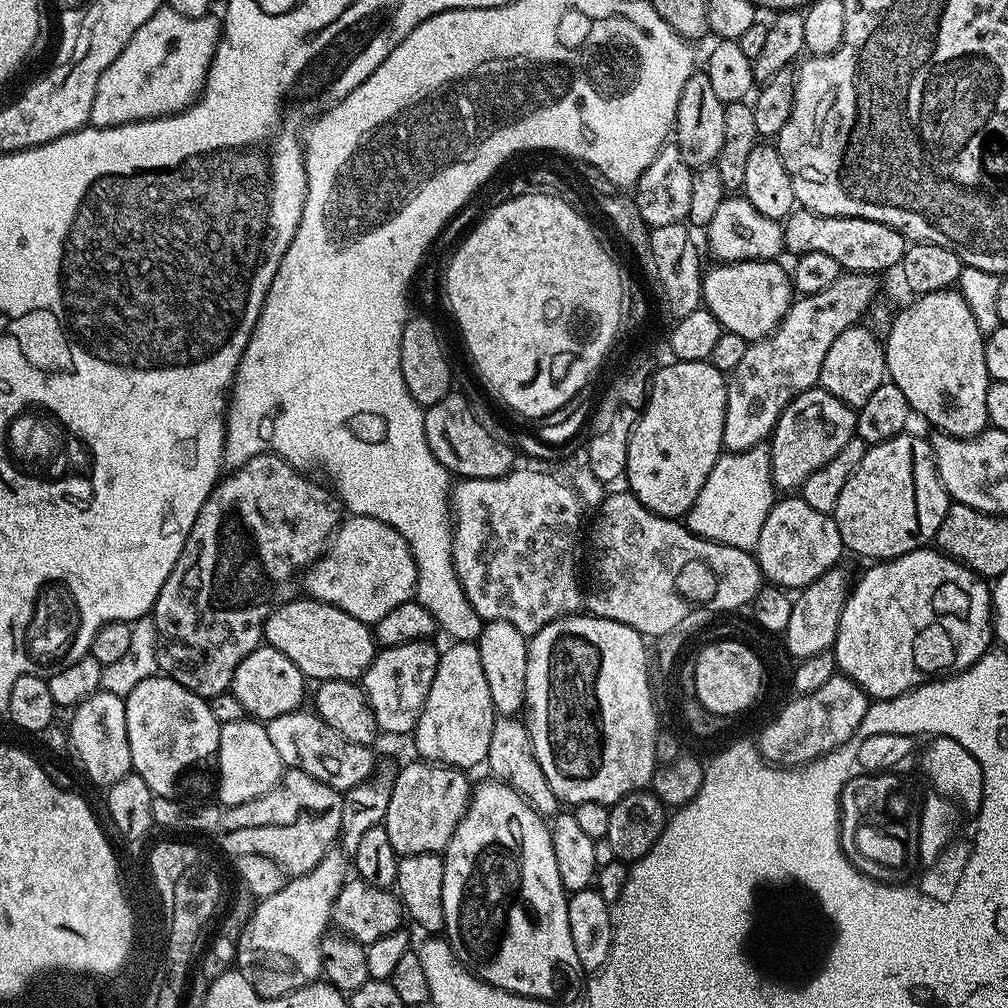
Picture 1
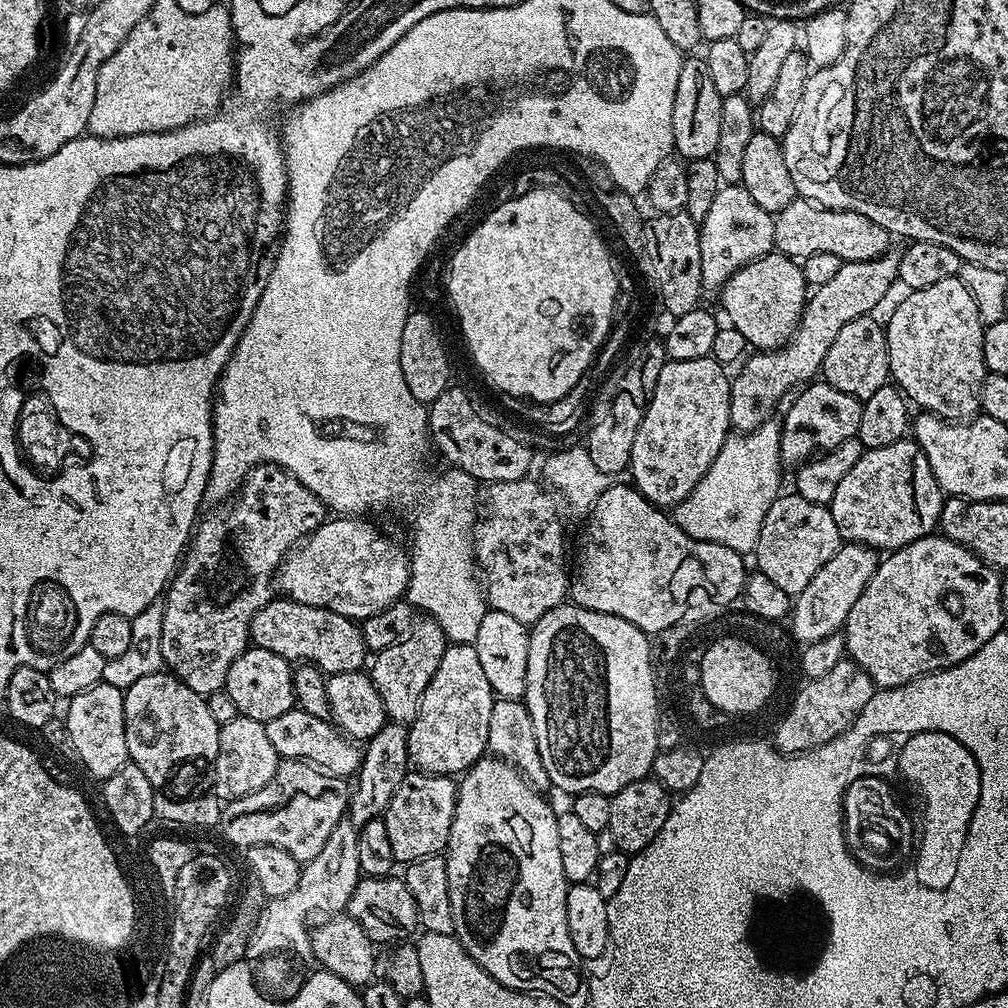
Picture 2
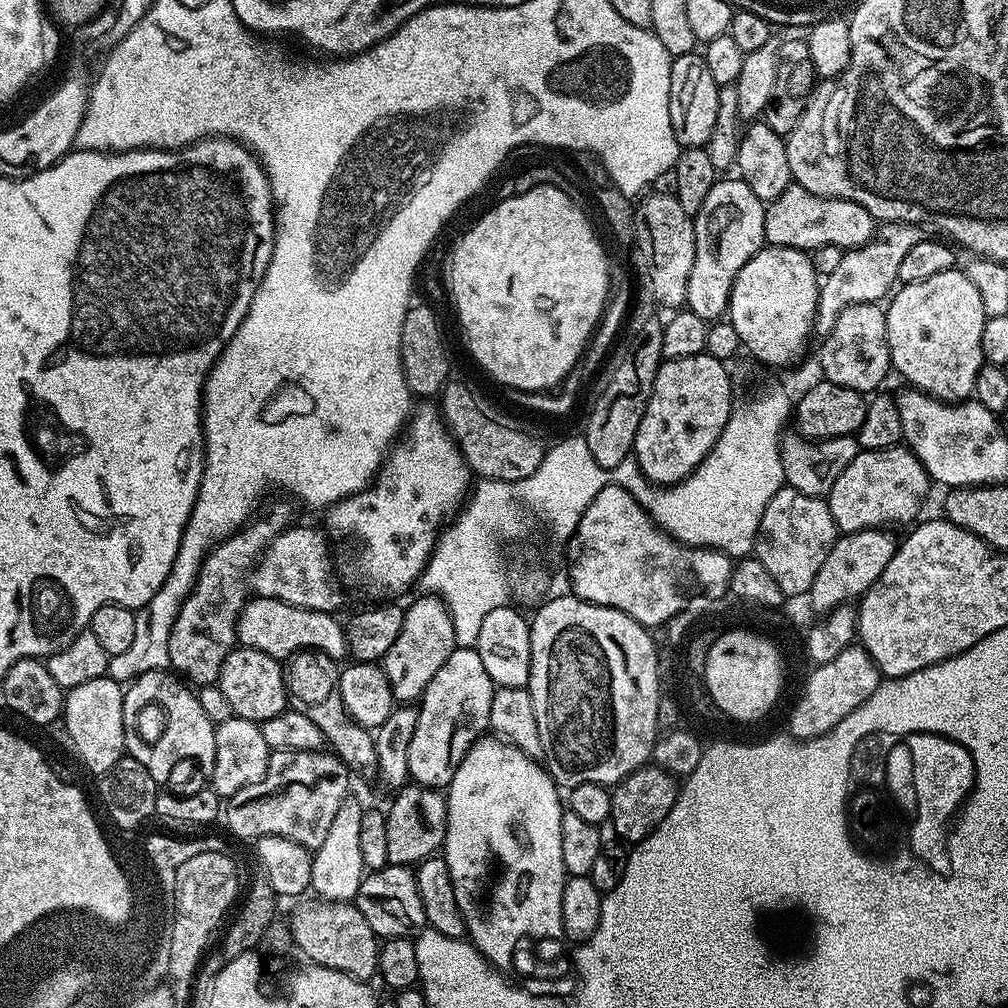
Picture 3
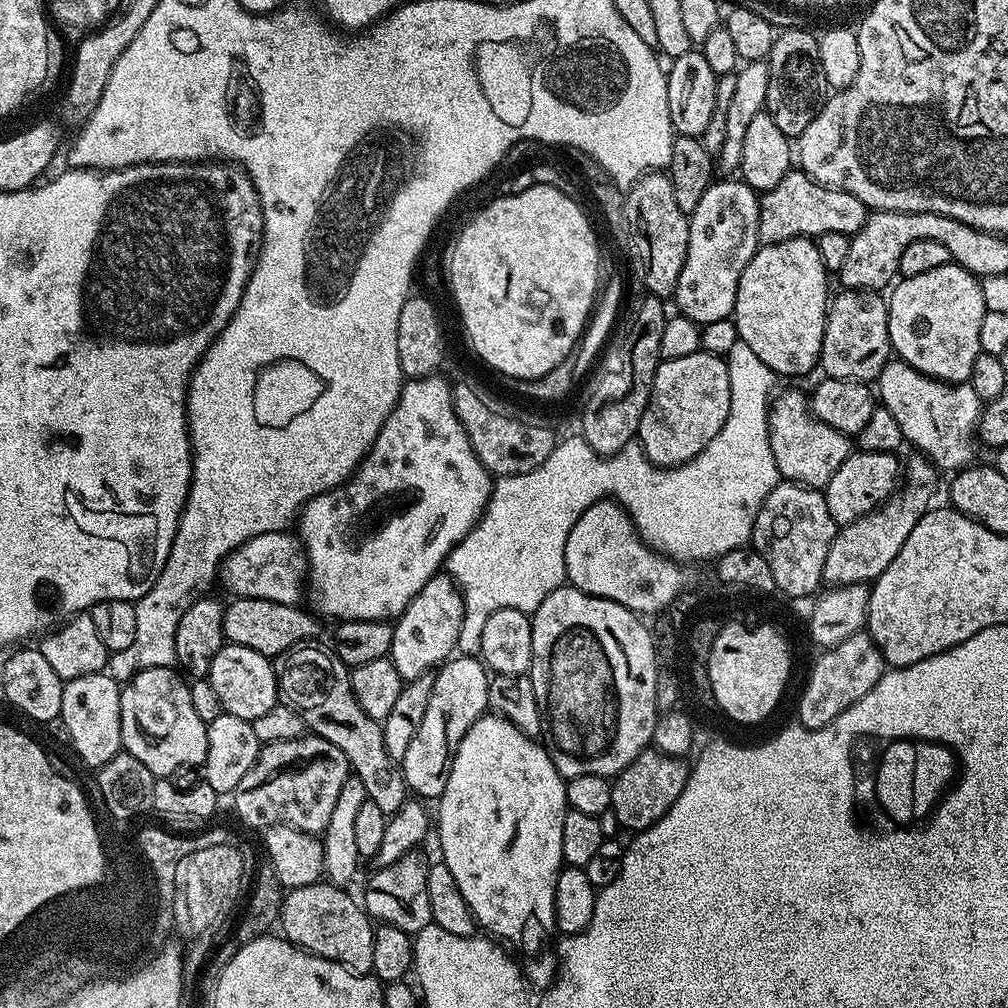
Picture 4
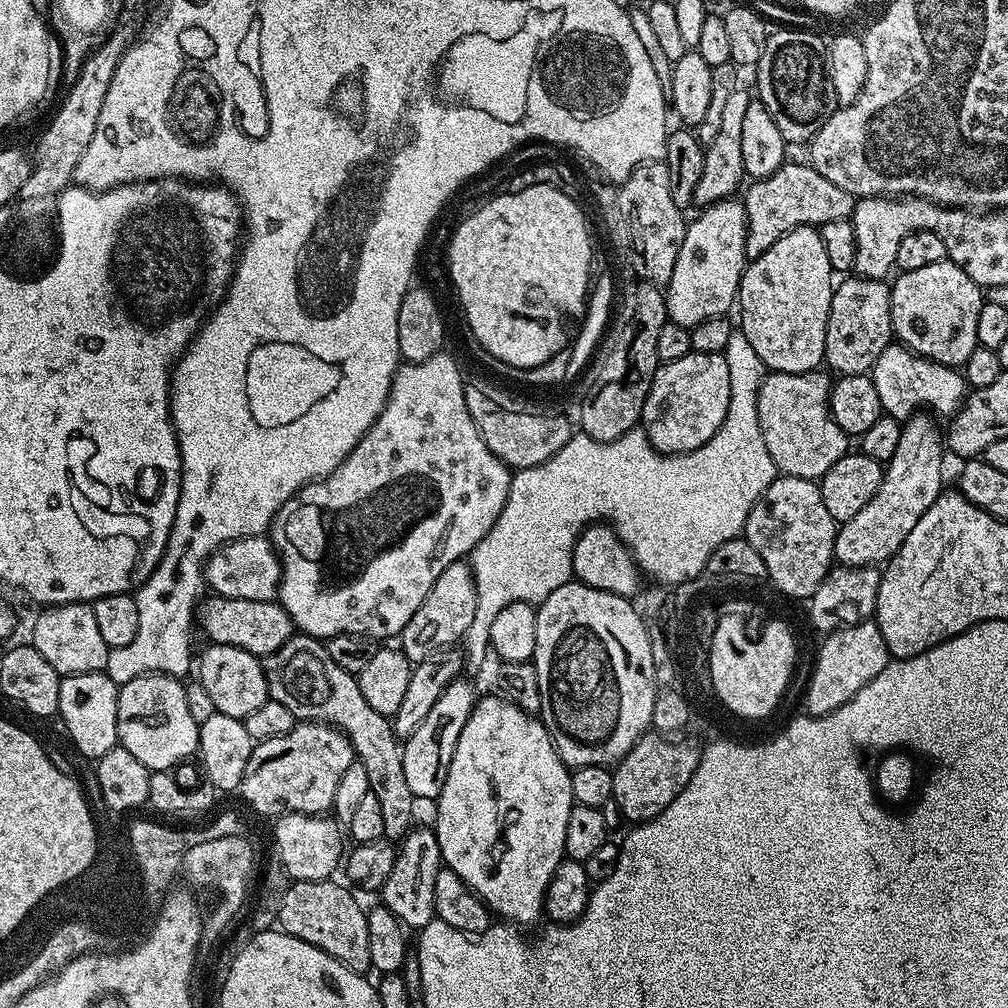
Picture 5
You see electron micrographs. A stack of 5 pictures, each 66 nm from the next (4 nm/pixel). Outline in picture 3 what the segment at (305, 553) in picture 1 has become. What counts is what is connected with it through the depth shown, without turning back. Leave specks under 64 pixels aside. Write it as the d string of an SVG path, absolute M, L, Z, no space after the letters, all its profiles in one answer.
M276 504L265 516L257 515L233 536L220 541L202 562L192 592L182 602L178 618L174 618L174 630L170 630L170 665L189 685L219 681L226 654L238 644L236 623L250 599L252 570L272 539L292 523L291 510L284 504Z

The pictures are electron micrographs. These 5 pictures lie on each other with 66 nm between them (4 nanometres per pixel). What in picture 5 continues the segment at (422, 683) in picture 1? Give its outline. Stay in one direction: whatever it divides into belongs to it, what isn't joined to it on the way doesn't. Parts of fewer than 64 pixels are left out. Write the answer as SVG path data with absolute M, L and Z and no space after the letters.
M456 560L438 574L438 582L434 582L430 594L426 594L426 602L414 610L410 622L400 631L398 644L405 658L419 662L444 648L459 645L470 630L470 622L474 622L475 609L476 577L472 575L471 563Z

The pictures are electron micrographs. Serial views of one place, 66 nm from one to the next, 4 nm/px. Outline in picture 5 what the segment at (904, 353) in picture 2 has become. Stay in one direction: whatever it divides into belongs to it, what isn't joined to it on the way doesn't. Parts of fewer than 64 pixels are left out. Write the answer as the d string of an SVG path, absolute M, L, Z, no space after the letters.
M949 259L922 266L919 270L900 272L897 277L890 284L895 339L926 359L959 369L978 347L978 314L986 302L985 297L980 297L980 285Z

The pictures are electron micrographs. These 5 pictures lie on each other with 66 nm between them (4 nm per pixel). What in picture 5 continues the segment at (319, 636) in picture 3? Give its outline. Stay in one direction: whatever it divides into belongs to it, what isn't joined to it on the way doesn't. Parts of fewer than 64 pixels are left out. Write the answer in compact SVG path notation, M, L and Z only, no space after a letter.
M215 594L201 599L198 605L198 628L205 632L211 643L238 646L258 657L274 654L294 634L290 614L279 603L271 600L254 602L246 598L226 598Z

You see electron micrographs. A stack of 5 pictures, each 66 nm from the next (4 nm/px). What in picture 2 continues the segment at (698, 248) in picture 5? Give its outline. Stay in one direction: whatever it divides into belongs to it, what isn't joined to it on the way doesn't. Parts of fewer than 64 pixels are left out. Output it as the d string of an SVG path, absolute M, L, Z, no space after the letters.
M724 184L718 190L718 194L714 194L714 203L711 204L706 218L699 221L700 230L700 282L705 293L719 293L733 274L744 268L750 262L754 262L758 258L768 255L774 248L774 226L776 221L773 213L762 210L762 206L758 206L758 202L754 202L754 198L750 198L750 194L744 189L743 184Z

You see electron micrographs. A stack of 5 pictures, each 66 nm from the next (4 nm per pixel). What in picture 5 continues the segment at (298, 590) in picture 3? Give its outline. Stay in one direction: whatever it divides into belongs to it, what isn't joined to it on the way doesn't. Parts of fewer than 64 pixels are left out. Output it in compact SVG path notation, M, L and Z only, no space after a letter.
M247 536L244 540L231 540L217 552L207 557L202 568L202 576L217 596L226 598L246 598L254 602L275 601L280 590L280 570L282 561L269 537Z

